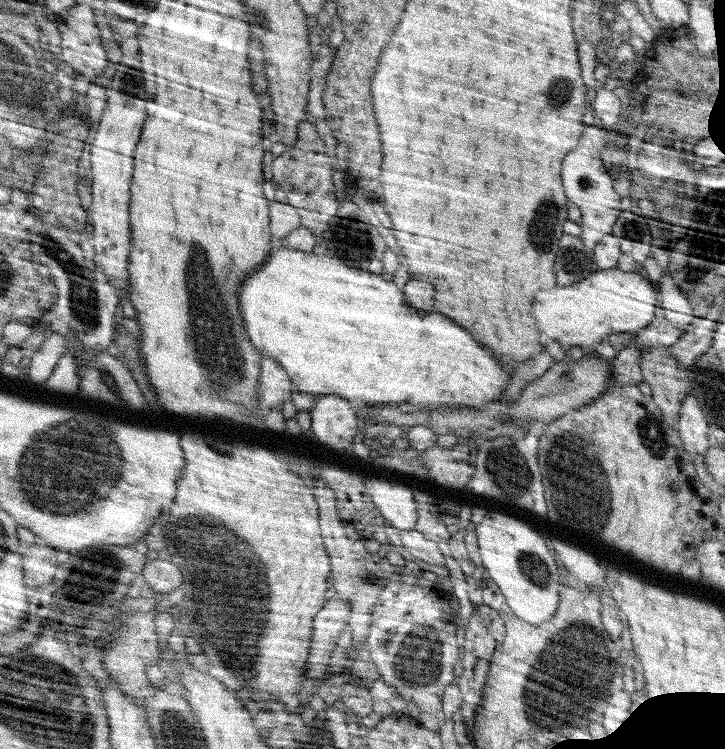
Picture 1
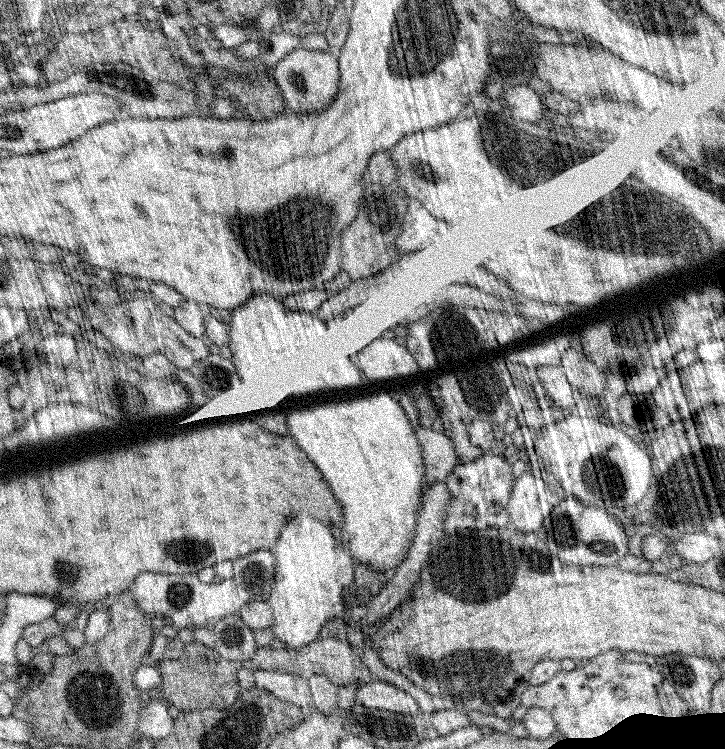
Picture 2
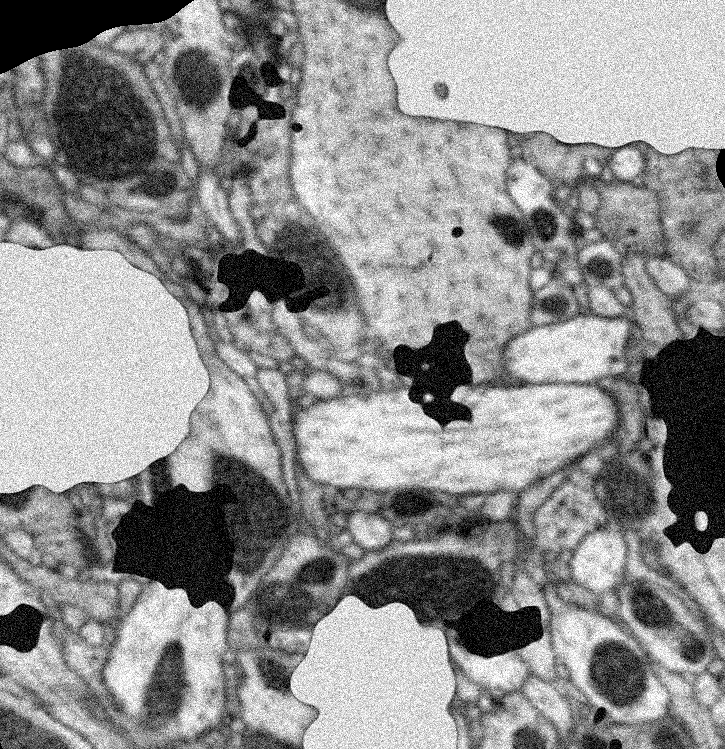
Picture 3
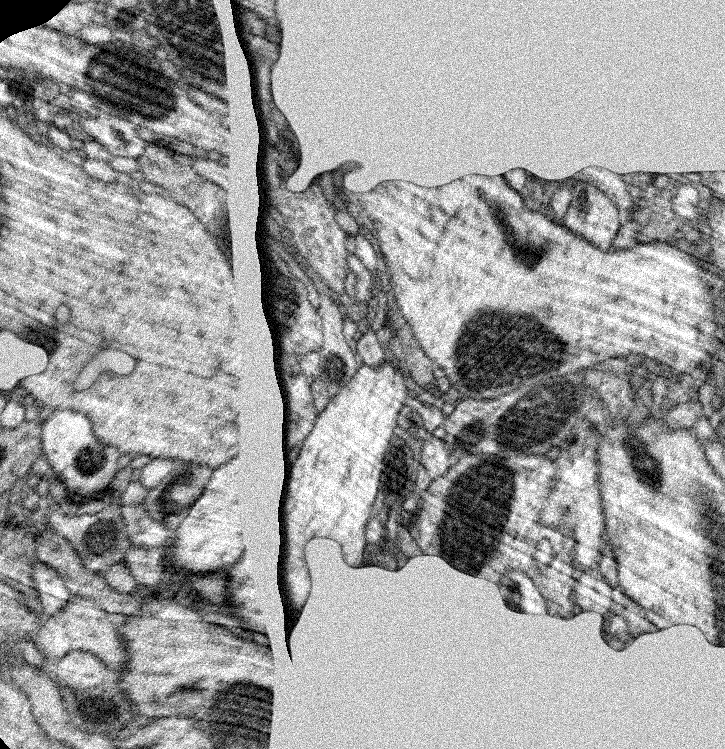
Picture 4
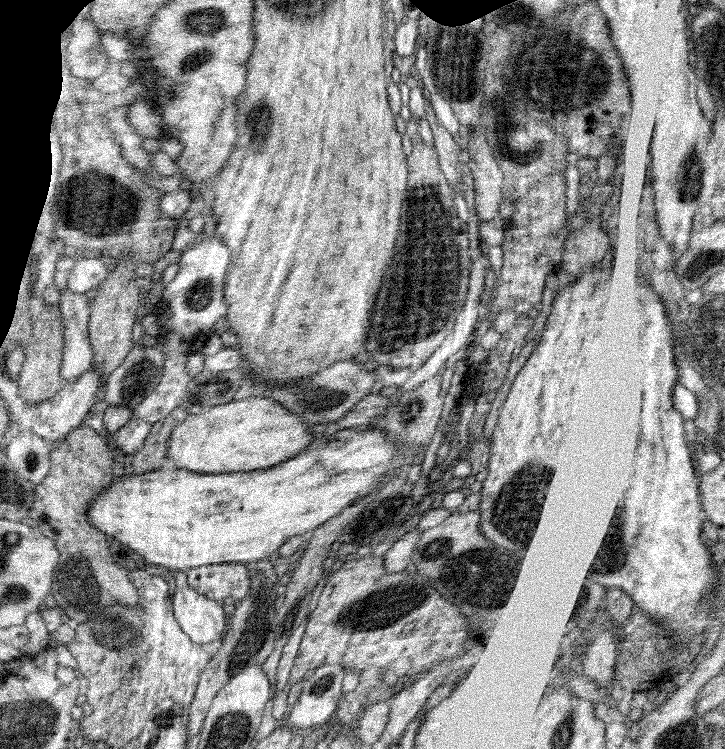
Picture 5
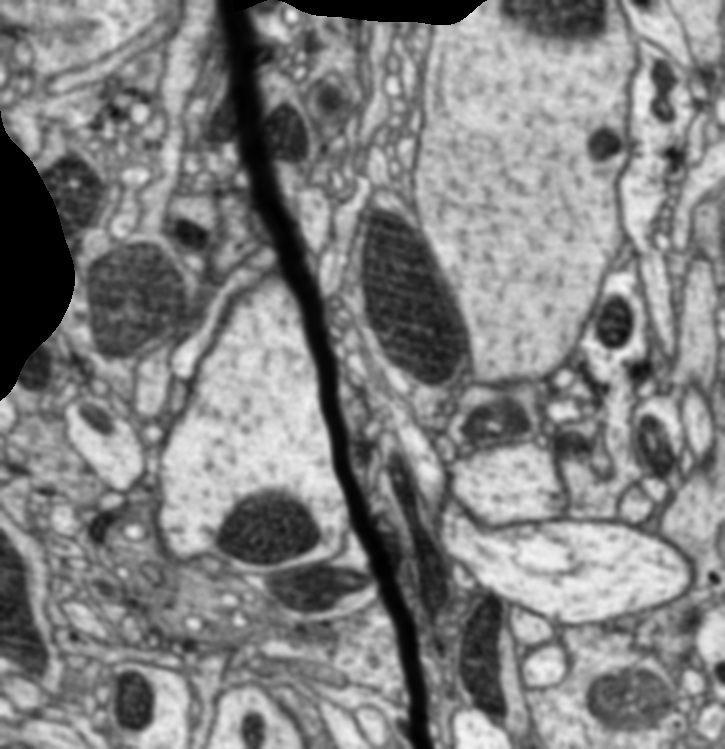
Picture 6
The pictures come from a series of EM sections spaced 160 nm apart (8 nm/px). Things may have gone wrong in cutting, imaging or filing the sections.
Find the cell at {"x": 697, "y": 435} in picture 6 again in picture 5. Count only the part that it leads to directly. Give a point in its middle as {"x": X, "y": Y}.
{"x": 51, "y": 420}

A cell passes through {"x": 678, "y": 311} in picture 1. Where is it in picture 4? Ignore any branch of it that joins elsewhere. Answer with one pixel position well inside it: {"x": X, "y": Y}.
{"x": 51, "y": 594}

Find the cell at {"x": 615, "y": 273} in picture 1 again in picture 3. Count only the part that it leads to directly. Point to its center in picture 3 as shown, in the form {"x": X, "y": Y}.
{"x": 586, "y": 347}

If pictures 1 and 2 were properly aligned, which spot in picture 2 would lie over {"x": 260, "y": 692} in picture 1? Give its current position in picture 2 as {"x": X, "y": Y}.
{"x": 692, "y": 244}

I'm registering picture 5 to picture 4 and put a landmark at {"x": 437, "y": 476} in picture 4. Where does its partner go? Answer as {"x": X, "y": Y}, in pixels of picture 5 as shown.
{"x": 397, "y": 555}

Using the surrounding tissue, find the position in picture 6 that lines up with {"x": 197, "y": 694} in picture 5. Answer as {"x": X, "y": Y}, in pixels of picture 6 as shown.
{"x": 534, "y": 746}

